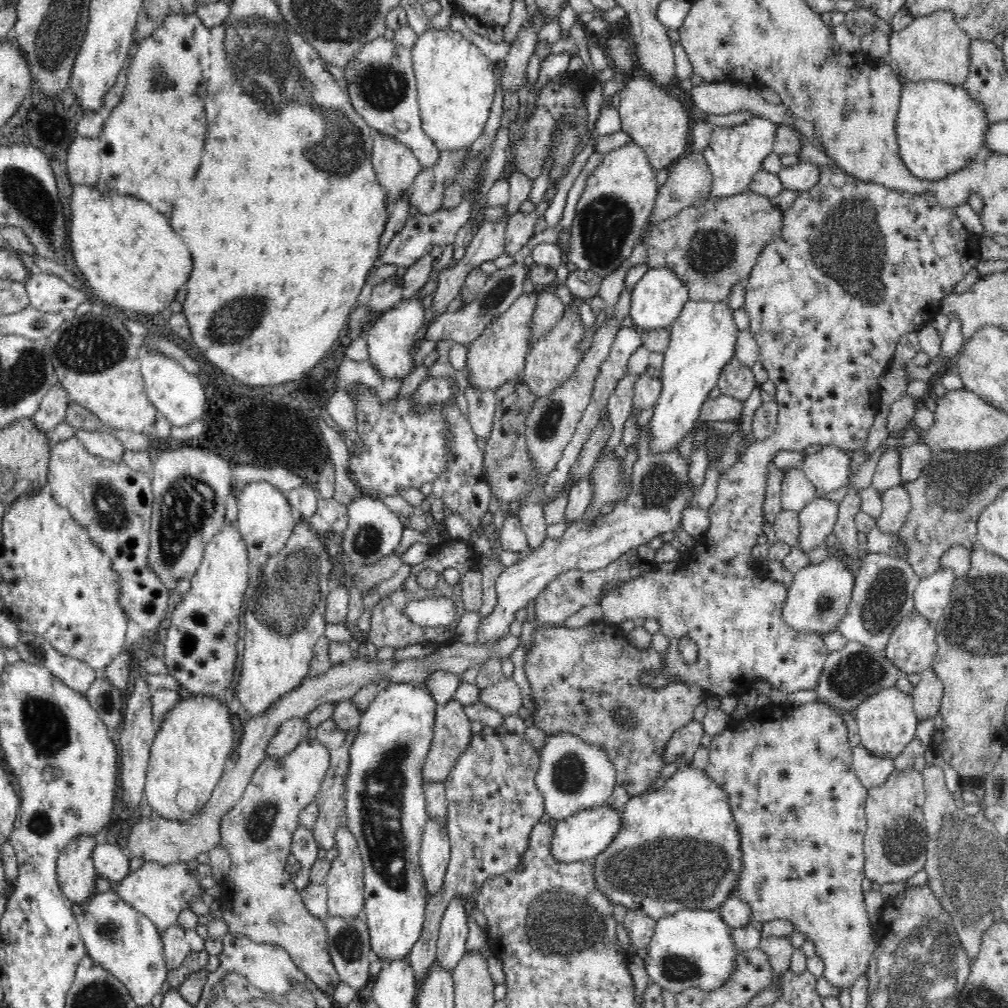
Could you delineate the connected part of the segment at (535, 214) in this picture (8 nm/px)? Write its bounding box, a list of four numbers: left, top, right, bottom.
[505,179,560,256]

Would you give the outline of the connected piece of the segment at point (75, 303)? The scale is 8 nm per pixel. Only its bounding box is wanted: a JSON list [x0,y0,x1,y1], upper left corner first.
[24,270,87,315]

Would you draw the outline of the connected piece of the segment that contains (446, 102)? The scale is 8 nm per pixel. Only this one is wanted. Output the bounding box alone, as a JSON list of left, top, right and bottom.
[411,28,496,149]

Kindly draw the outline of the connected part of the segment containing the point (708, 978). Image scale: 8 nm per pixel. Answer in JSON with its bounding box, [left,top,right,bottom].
[643,909,738,993]

